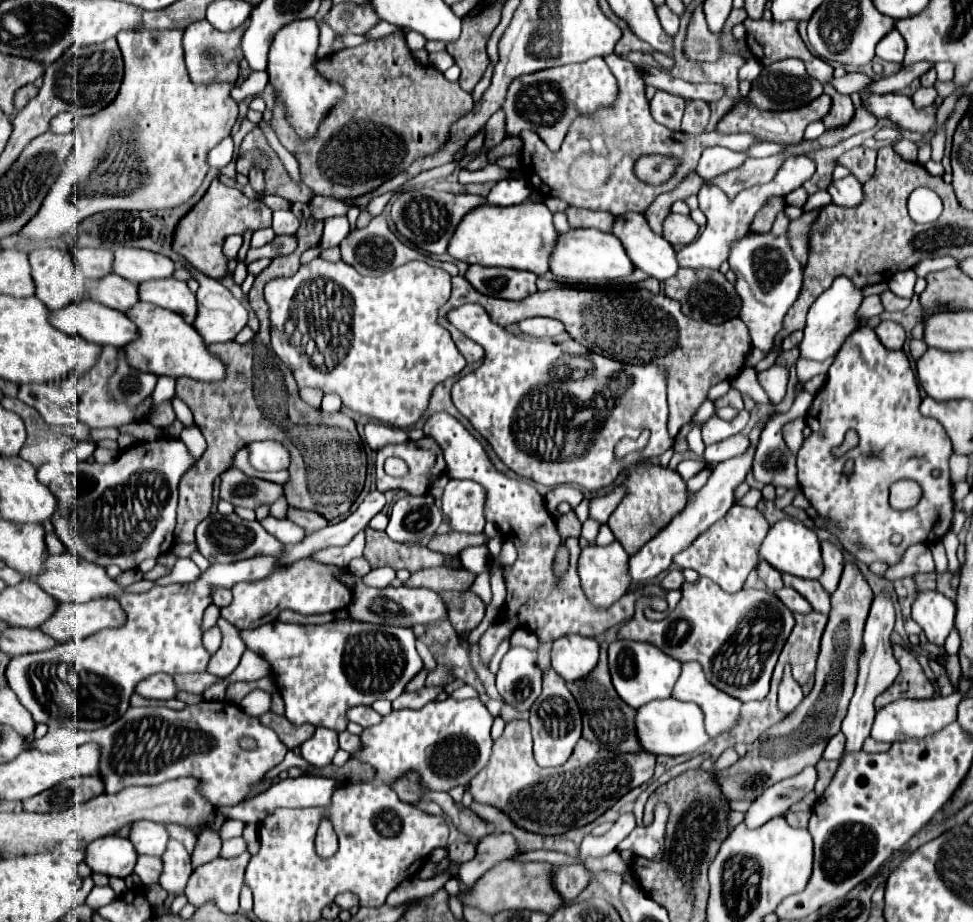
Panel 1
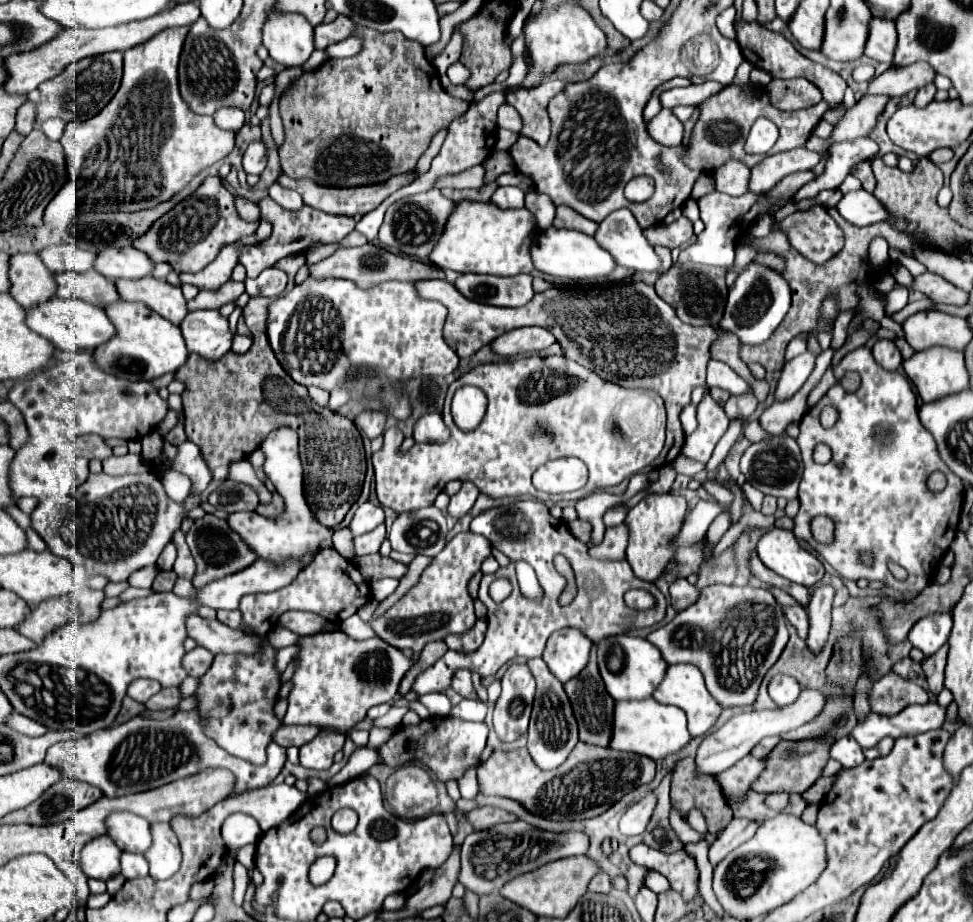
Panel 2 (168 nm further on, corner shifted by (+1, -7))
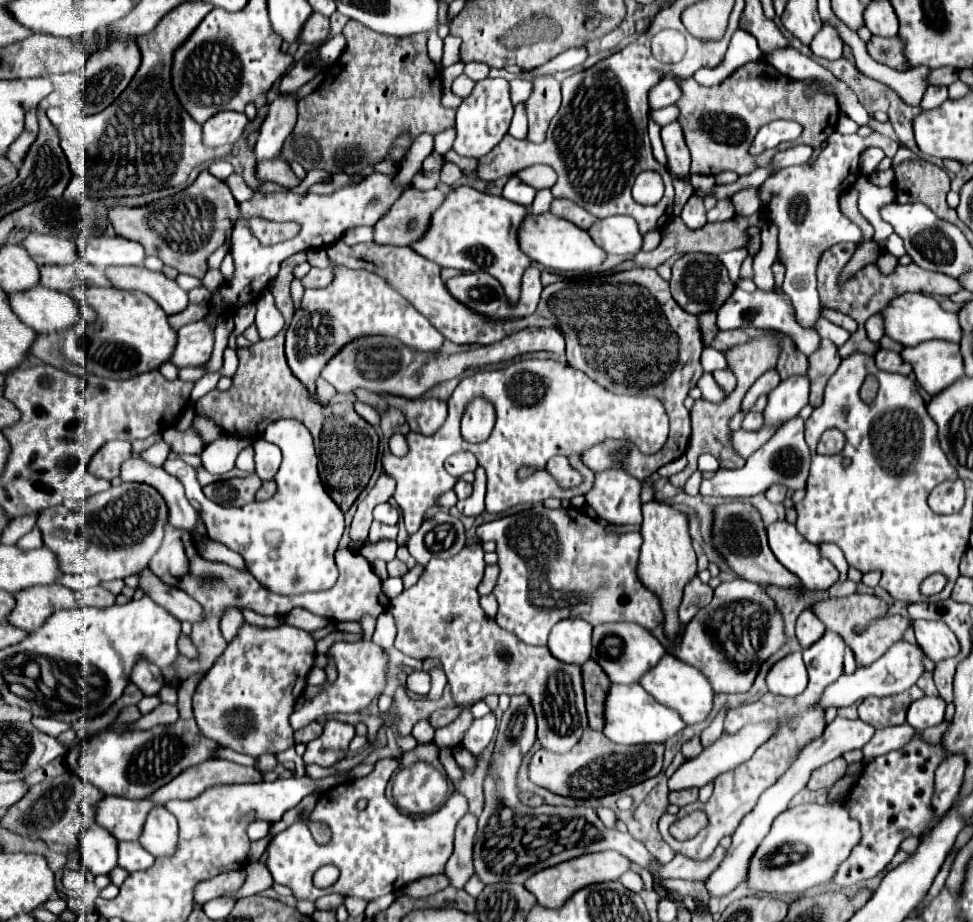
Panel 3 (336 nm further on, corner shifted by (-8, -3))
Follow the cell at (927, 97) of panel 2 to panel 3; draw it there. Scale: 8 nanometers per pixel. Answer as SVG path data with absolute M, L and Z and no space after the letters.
M929 86L923 94L921 108L931 110L931 108L937 108L939 104L943 104L945 100L947 100L947 88L945 86Z

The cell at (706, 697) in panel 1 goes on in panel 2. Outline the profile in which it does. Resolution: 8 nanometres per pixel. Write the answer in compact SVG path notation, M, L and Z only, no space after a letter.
M674 664L666 668L666 676L662 678L662 684L658 684L658 688L654 690L652 696L656 702L662 704L672 704L678 706L686 712L688 716L688 732L692 736L702 736L708 732L708 728L712 728L712 724L718 720L722 706L718 706L718 702L708 694L706 686L704 686L704 678L702 672L698 672L696 666L690 664Z

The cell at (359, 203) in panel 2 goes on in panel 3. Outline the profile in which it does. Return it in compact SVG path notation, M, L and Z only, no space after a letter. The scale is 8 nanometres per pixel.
M279 158L269 160L269 162L257 162L257 176L261 180L271 180L281 186L297 186L301 182L301 178L295 176L291 166Z

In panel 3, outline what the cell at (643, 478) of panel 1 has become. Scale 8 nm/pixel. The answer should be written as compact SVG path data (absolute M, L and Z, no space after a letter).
M651 500L643 504L641 536L643 536L643 546L641 546L637 574L639 574L639 580L643 580L643 584L659 596L663 614L665 614L665 634L669 638L675 638L679 630L677 608L681 604L683 588L697 574L697 560L695 560L695 552L689 536L689 518L685 512L669 504Z

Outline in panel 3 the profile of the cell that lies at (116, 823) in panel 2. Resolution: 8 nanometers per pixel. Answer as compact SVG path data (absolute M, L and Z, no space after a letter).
M105 796L97 804L95 822L107 828L117 840L139 840L147 814L153 808L149 800L129 800L117 796Z

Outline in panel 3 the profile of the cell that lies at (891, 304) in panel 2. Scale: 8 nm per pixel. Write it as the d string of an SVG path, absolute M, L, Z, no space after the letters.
M873 314L869 320L867 320L867 336L873 340L873 342L879 342L883 338L885 330L883 330L883 316L881 314Z

